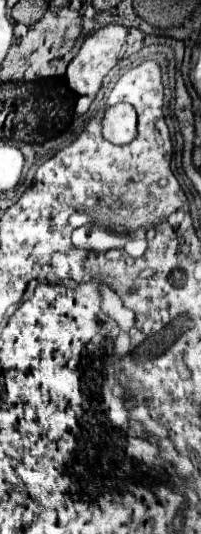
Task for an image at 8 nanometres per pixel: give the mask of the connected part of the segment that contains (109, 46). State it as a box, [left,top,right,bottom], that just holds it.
[66,25,134,115]

